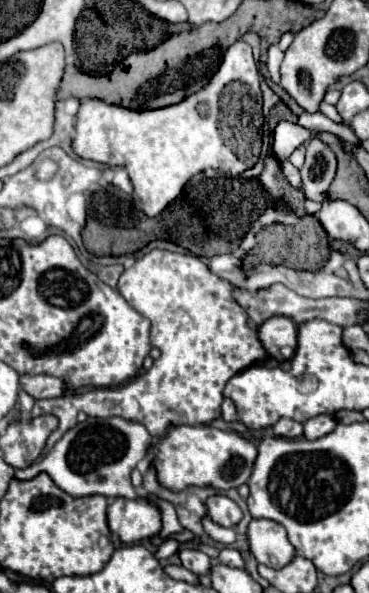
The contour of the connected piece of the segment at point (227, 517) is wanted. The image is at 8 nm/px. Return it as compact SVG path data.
M214 494L214 496L210 496L210 498L206 500L206 510L208 510L208 516L210 516L216 524L226 526L226 528L236 526L236 524L242 520L242 510L240 510L240 506L238 506L234 500L230 500L228 496L224 496L224 494Z

